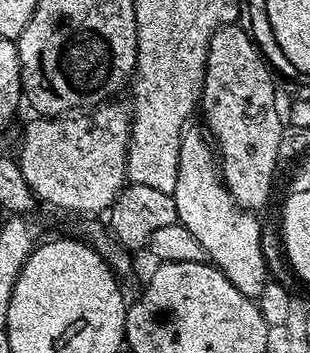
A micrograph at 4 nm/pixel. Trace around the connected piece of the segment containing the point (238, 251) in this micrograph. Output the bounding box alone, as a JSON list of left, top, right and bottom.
[172,127,270,298]

